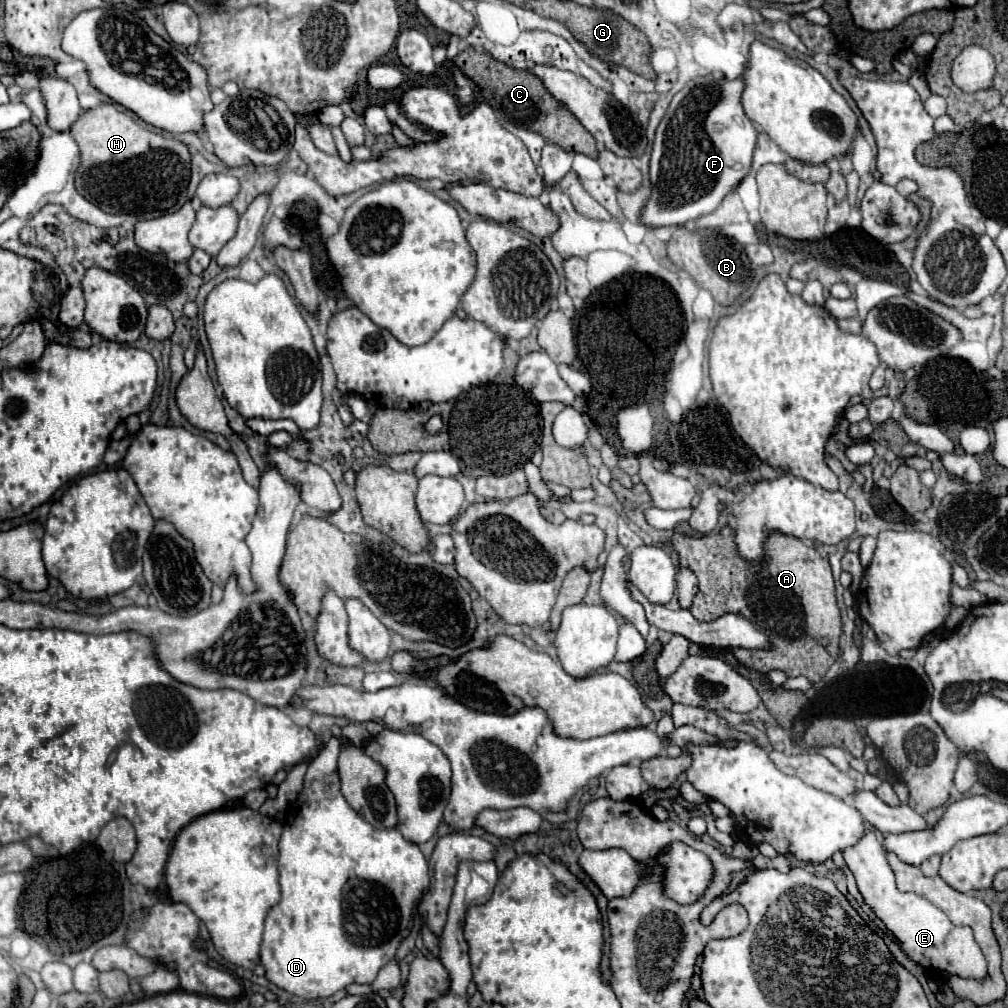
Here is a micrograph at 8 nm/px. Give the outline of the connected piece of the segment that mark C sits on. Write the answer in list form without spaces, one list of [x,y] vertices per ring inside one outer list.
[[[468,46],[466,50],[462,50],[454,60],[452,60],[454,66],[458,66],[470,80],[474,80],[482,92],[484,92],[484,98],[486,102],[498,110],[504,120],[520,126],[520,128],[526,128],[526,130],[532,130],[532,132],[538,132],[542,134],[548,142],[552,144],[558,144],[562,146],[564,150],[568,152],[582,152],[586,156],[592,156],[596,158],[598,150],[596,150],[596,142],[594,142],[594,136],[578,122],[578,118],[562,104],[558,102],[546,88],[544,84],[540,82],[540,78],[536,78],[534,74],[526,72],[526,70],[516,70],[516,68],[510,68],[506,66],[504,62],[498,62],[494,60],[492,56],[488,54],[478,54],[472,46]]]

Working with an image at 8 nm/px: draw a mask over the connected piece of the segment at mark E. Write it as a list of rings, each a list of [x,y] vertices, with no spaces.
[[[870,828],[854,846],[844,850],[844,860],[854,874],[864,900],[872,906],[874,914],[882,918],[886,928],[902,942],[902,950],[910,960],[932,972],[948,970],[950,974],[976,980],[982,980],[986,976],[986,960],[982,956],[982,950],[974,942],[974,934],[970,928],[954,926],[942,910],[938,910],[924,898],[910,892],[898,892],[894,874],[886,862],[886,852]]]

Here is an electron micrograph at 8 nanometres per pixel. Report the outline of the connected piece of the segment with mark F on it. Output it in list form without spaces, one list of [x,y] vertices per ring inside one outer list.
[[[698,76],[674,94],[666,116],[656,128],[652,146],[652,194],[646,210],[642,210],[646,226],[678,226],[710,214],[748,174],[758,132],[742,110],[742,88],[742,78],[714,80]]]

